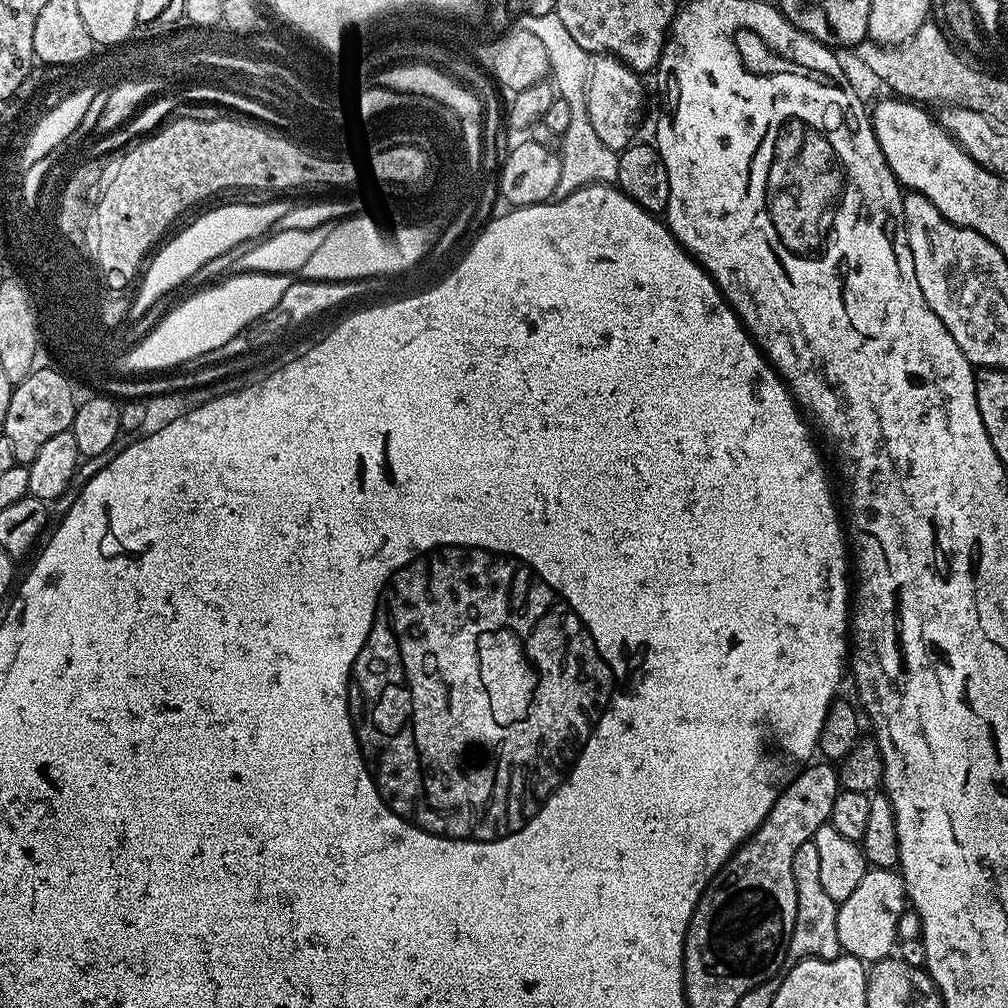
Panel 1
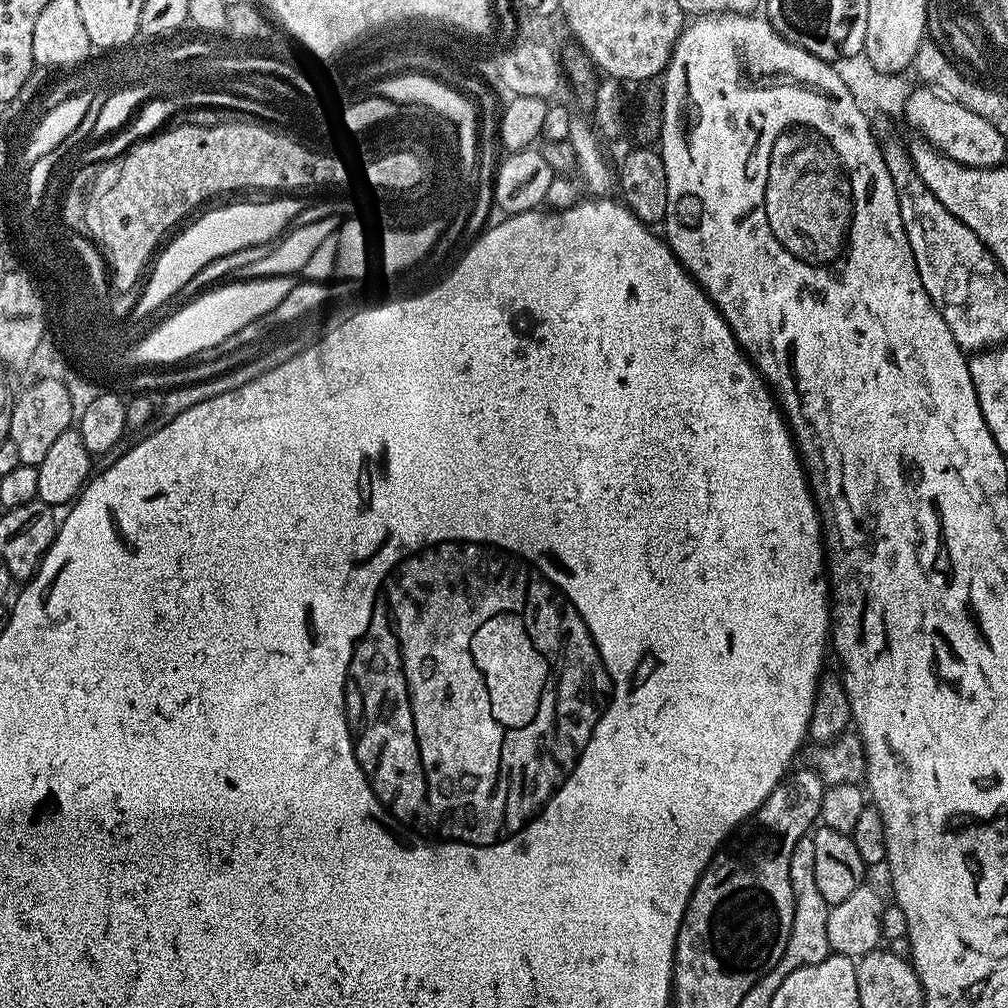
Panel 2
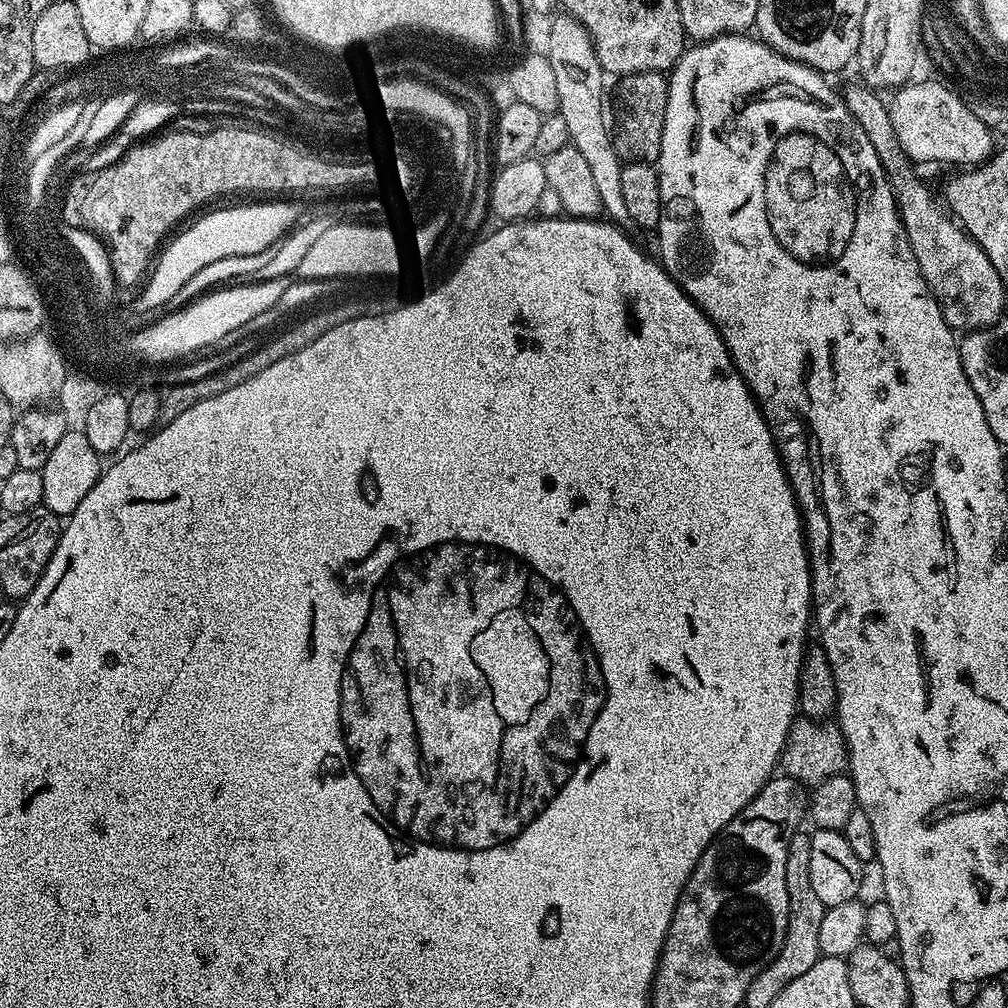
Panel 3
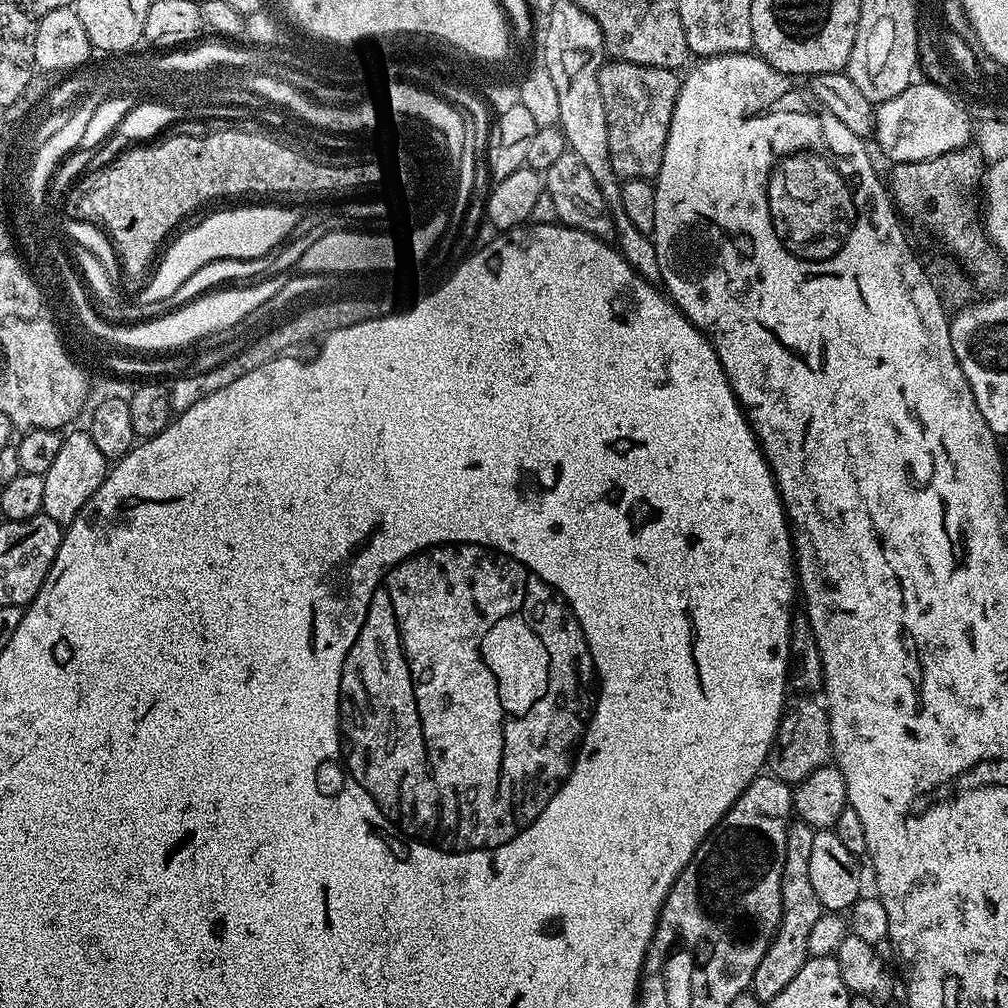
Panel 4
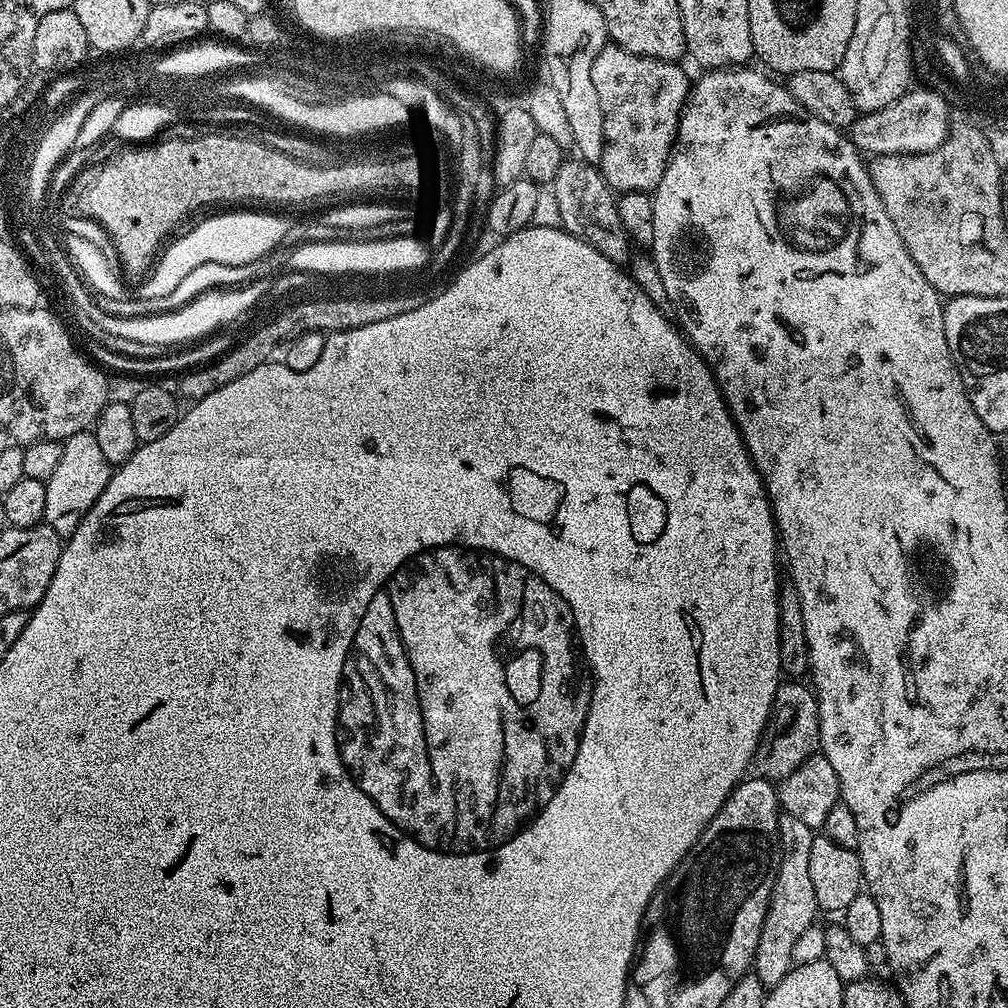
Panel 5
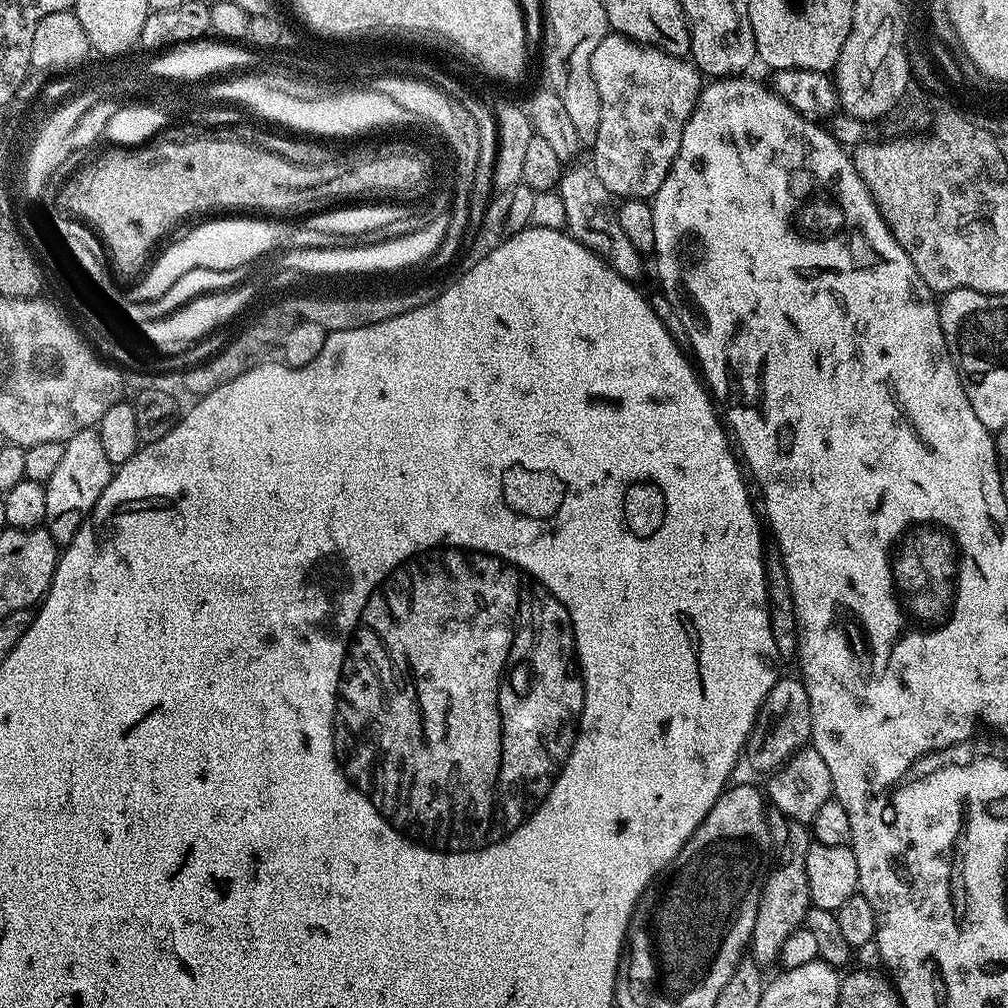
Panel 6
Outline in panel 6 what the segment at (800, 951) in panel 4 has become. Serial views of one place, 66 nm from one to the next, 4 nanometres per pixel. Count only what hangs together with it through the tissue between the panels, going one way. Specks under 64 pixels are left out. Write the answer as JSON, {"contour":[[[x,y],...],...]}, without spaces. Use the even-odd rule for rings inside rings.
{"contour":[[[775,810],[769,811],[768,824],[772,827],[772,843],[778,849],[778,863],[768,873],[768,880],[764,883],[750,945],[750,959],[761,966],[775,965],[779,961],[782,946],[786,946],[786,940],[807,921],[808,910],[812,907],[810,882],[806,882],[809,833],[801,825],[790,823],[787,816]]]}

